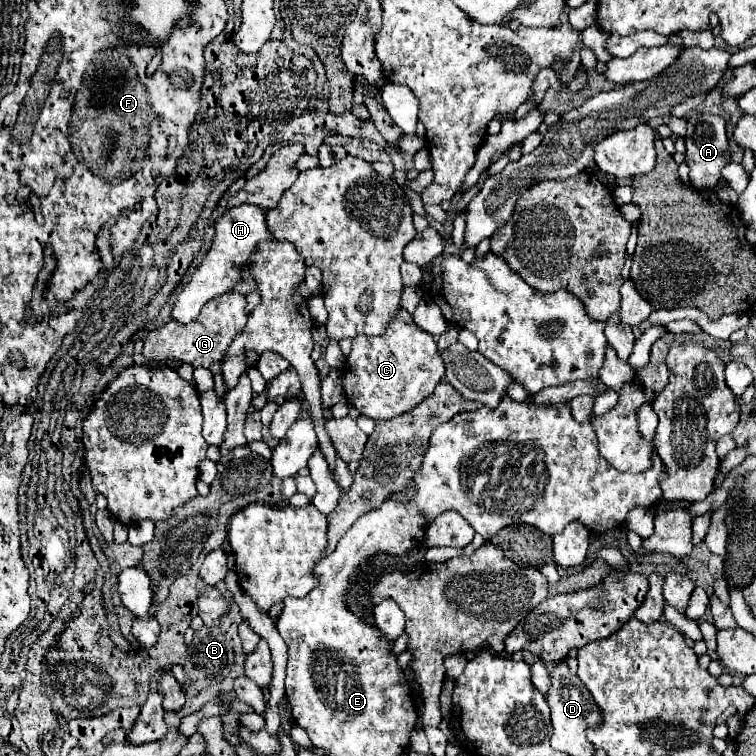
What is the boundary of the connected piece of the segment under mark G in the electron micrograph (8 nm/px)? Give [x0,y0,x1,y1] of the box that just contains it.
[143,292,249,374]

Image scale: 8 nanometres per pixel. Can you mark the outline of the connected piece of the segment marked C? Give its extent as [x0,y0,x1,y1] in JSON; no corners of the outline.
[343,310,445,420]

